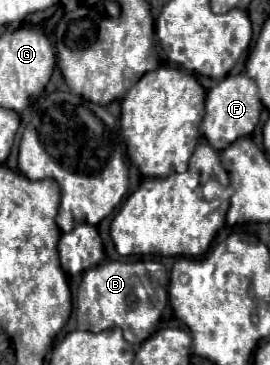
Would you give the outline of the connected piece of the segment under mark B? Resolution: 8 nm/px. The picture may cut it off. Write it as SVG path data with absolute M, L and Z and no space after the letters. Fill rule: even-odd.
M105 261L89 271L85 271L83 281L79 285L79 299L77 299L77 327L81 331L105 331L105 329L123 329L123 335L129 343L139 345L149 335L157 331L161 311L167 305L167 287L169 275L163 263L157 263L157 275L151 273L155 263L135 261L135 263L121 263L121 261Z

